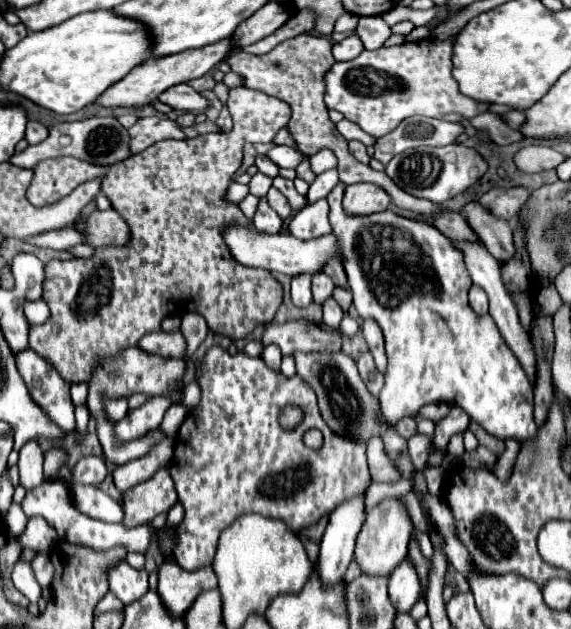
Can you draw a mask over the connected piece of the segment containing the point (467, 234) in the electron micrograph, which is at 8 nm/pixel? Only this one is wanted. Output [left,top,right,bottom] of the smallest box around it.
[228,33,478,241]

